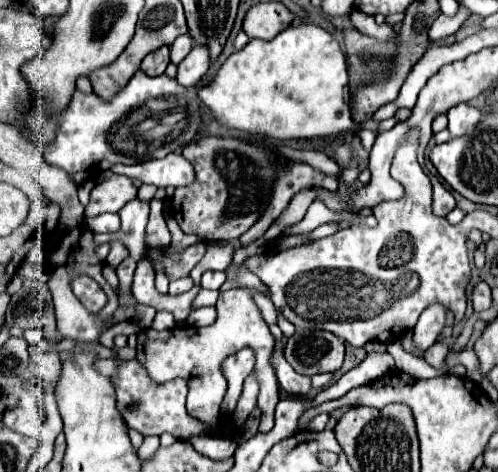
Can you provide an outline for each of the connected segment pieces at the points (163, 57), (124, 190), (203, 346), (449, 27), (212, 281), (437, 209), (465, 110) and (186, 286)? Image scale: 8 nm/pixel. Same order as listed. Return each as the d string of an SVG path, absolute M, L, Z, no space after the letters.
M160 47L160 49L156 49L154 53L150 53L150 55L144 57L144 61L142 61L142 71L144 71L146 75L156 77L156 75L162 75L162 73L166 71L168 63L170 63L170 51L168 51L168 47Z
M112 175L110 179L98 183L90 193L90 205L84 217L98 217L102 213L118 213L128 201L136 199L136 187L130 177Z
M250 289L222 291L216 305L218 305L218 319L210 327L182 325L182 327L174 327L170 331L156 331L156 329L140 331L138 345L136 345L136 351L138 351L136 359L146 367L148 375L156 383L164 383L174 377L186 379L188 387L190 387L190 395L186 401L188 413L204 423L216 423L216 419L220 419L220 403L227 390L227 380L220 371L222 361L228 355L238 353L244 347L254 349L254 353L256 353L254 375L260 383L258 407L262 409L262 421L260 421L258 431L268 433L274 427L274 409L280 401L276 373L270 365L270 357L274 351L274 337L272 337L268 325L262 321L262 315L250 295Z
M460 5L458 13L456 13L454 17L446 17L444 13L440 13L438 19L434 21L434 25L432 25L430 31L428 31L430 41L438 41L438 39L444 39L444 37L454 35L454 33L464 25L464 21L466 21L468 17L470 17L470 11L468 11L468 7L464 7L464 5Z
M206 271L202 275L202 289L220 289L224 281L226 281L224 271Z
M429 174L429 177L432 182L432 191L434 191L432 211L434 211L438 217L446 217L446 215L456 207L456 201L454 201L452 193L450 193L435 176Z
M458 103L446 113L446 117L448 117L448 129L450 129L452 137L460 137L460 135L472 131L472 127L476 127L482 113L476 107L472 107L470 103Z
M190 277L181 278L169 283L168 293L171 295L179 295L192 289L193 280Z

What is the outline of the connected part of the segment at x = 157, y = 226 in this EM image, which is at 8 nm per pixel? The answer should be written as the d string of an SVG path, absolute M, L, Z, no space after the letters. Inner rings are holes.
M152 199L150 201L150 221L146 227L146 245L150 247L170 247L172 237L168 227L164 225L164 217L160 213L160 201Z

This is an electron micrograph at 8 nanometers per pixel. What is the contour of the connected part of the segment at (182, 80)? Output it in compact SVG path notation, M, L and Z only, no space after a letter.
M194 45L192 51L188 53L188 57L178 65L178 73L176 73L176 81L184 87L192 87L194 83L198 83L206 71L210 67L210 59L208 59L208 47L198 47Z

